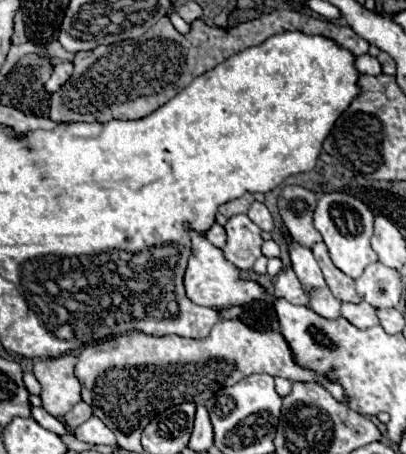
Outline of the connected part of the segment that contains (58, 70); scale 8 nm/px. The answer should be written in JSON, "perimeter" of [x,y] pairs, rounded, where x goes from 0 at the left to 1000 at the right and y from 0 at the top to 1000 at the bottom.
{"perimeter":[[[170,134],[140,139],[140,143],[135,143],[135,156],[131,156],[131,165],[126,165],[126,174],[111,183],[111,196],[116,196],[121,205],[135,205],[135,200],[175,170],[175,161],[180,161],[180,139],[170,139]]]}

